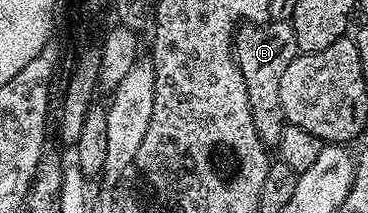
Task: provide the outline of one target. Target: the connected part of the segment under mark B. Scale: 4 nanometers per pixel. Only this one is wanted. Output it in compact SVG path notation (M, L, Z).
M270 20L265 24L247 23L235 31L234 59L238 61L244 86L248 90L248 104L256 134L267 146L277 145L282 128L287 125L286 115L280 106L280 78L284 78L284 70L292 66L299 54L293 23L284 20Z

